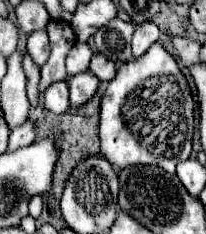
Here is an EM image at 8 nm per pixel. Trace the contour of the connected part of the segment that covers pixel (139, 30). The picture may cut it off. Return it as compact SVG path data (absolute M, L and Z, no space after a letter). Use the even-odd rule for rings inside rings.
M144 21L134 29L134 39L132 39L132 55L142 57L150 45L154 45L160 37L160 29L152 21Z

